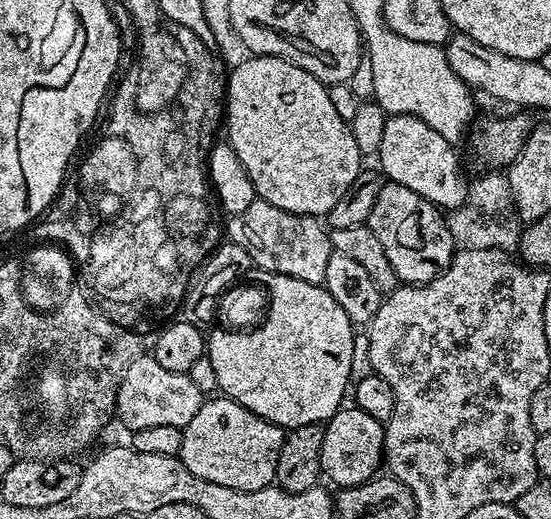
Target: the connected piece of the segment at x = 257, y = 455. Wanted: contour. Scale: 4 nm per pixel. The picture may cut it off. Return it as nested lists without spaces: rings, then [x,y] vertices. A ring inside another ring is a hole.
[[[222,395],[212,396],[204,400],[197,415],[193,415],[193,419],[189,419],[189,423],[182,430],[183,442],[178,458],[200,479],[209,479],[209,483],[221,483],[221,487],[233,487],[237,491],[261,491],[276,480],[275,472],[285,436],[284,430],[241,407],[241,403]]]

